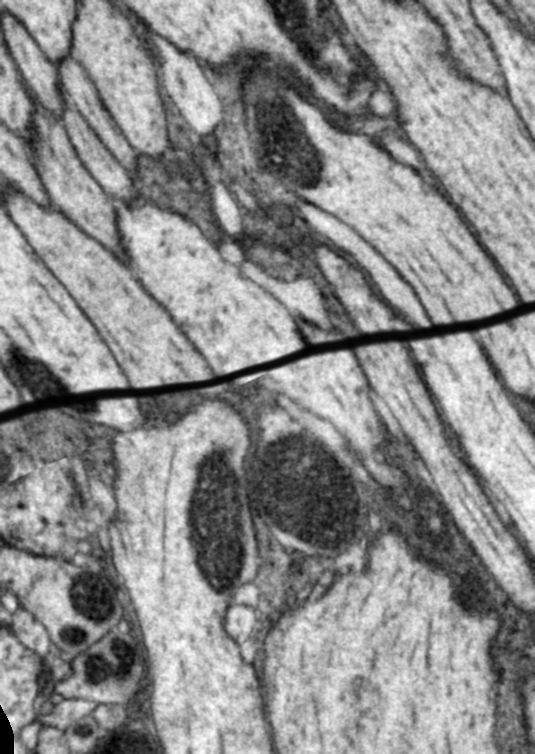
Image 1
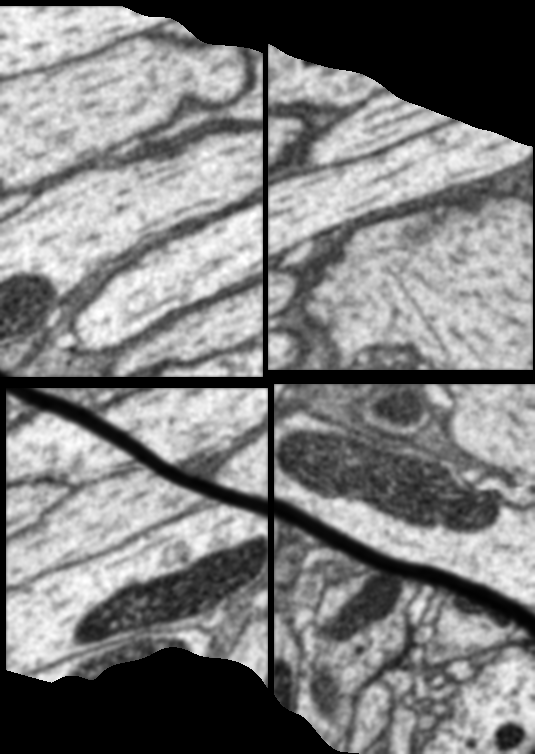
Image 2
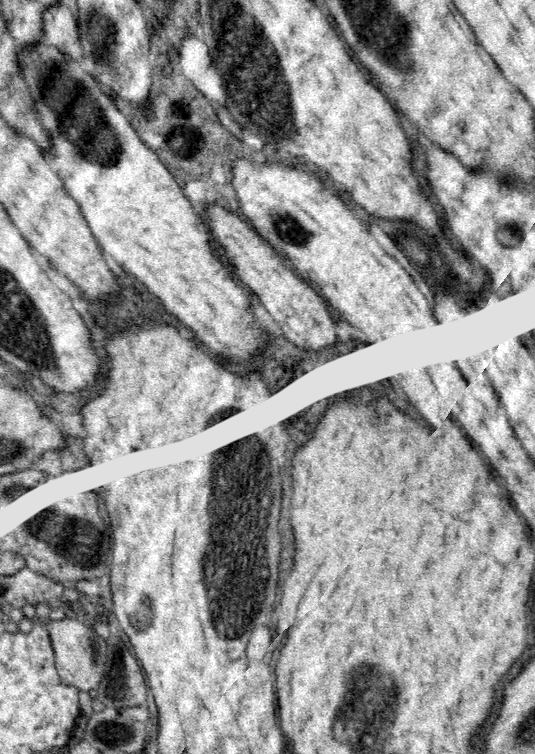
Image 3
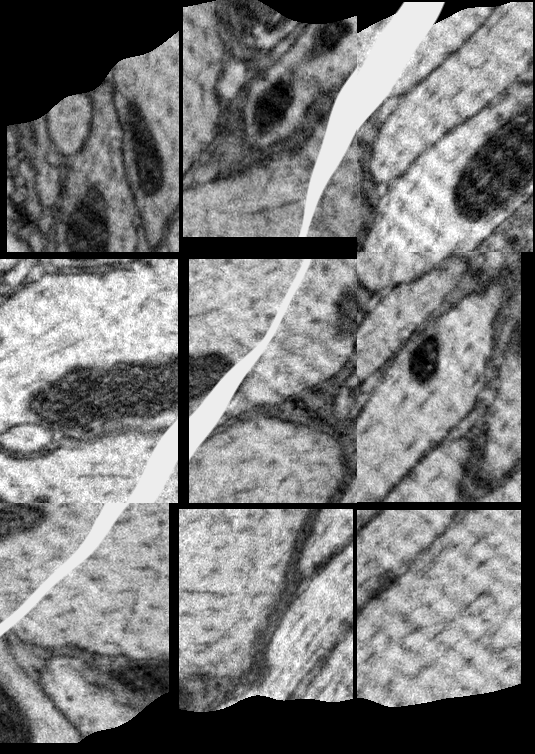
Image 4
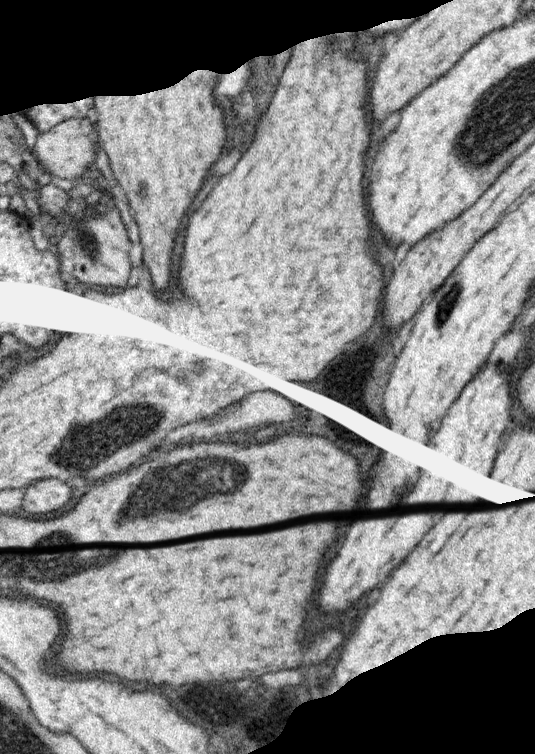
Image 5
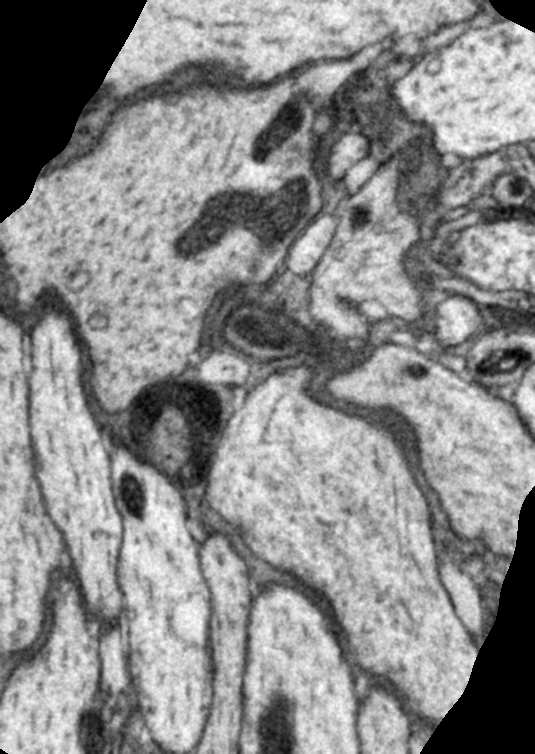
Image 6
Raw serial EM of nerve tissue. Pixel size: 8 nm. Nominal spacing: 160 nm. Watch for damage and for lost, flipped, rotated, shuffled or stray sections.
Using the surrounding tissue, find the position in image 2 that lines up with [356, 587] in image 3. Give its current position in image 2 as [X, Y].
[472, 362]

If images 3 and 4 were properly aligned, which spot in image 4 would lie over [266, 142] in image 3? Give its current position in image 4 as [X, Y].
[492, 353]

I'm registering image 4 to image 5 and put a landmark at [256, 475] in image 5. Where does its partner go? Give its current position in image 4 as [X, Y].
[273, 464]

